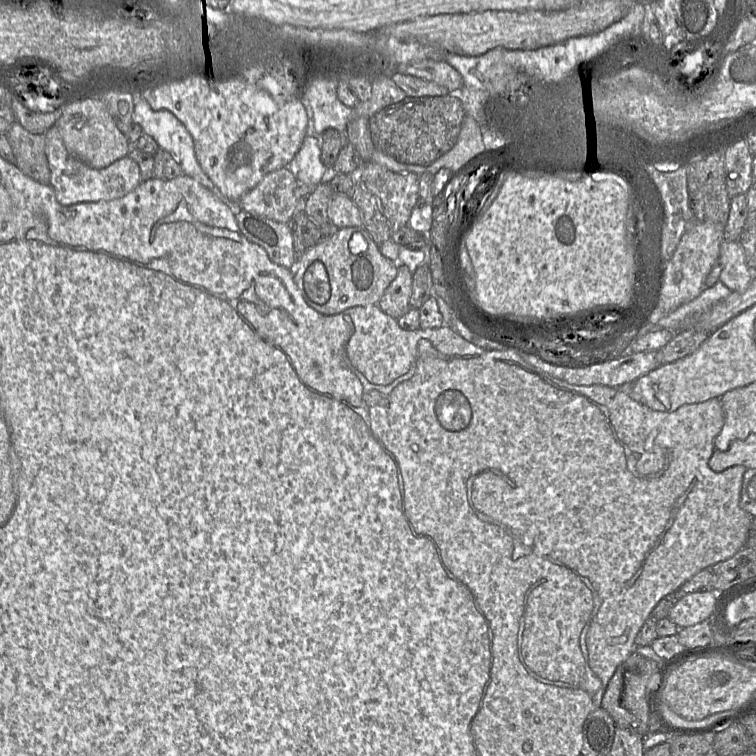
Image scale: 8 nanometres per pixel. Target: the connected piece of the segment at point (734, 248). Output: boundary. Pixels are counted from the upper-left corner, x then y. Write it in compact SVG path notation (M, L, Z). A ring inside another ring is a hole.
M723 240L719 258L723 265L719 281L732 291L746 290L752 283L752 269L747 264L745 252L740 242Z

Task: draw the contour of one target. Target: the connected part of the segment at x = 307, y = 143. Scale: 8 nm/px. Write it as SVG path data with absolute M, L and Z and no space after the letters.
M307 136L292 160L294 174L299 182L315 188L326 180L330 168L321 161L321 136Z

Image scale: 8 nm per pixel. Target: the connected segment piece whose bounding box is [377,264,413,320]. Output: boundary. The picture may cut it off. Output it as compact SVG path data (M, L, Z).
M398 265L395 279L385 290L377 303L378 307L396 320L403 316L410 307L413 273L405 265Z

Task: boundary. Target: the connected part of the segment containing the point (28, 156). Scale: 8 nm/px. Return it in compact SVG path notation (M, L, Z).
M15 122L5 133L15 156L15 165L40 184L49 184L50 169L45 152L45 136L27 131Z

